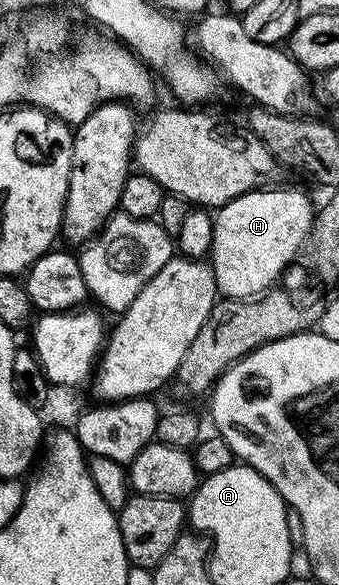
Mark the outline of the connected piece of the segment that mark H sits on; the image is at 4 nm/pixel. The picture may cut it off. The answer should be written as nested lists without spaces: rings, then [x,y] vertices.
[[[273,185],[267,189],[259,191],[251,191],[242,197],[234,197],[234,201],[230,201],[226,206],[219,208],[215,212],[212,224],[214,225],[214,241],[212,242],[212,250],[210,252],[210,262],[212,264],[212,272],[216,278],[217,292],[226,299],[254,299],[257,298],[269,289],[277,286],[276,278],[283,273],[288,267],[288,262],[295,257],[300,251],[300,246],[309,242],[312,234],[312,224],[314,222],[314,203],[308,200],[308,195],[304,191],[295,191],[292,187],[284,187],[285,185]]]

